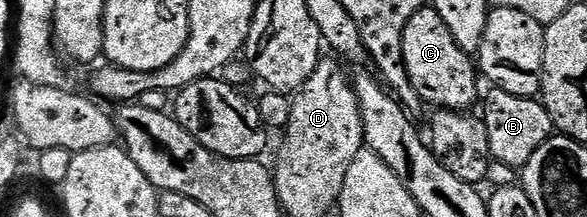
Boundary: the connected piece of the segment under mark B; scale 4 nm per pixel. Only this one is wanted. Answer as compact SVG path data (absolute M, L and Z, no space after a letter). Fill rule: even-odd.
M494 88L488 91L481 102L481 117L489 132L491 157L501 164L522 168L529 164L529 156L533 156L533 152L537 152L537 148L541 148L541 144L545 144L552 137L553 127L549 112L543 107L542 101L535 98L513 96L513 92Z

